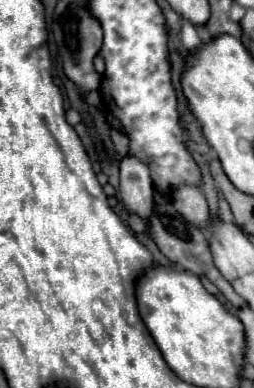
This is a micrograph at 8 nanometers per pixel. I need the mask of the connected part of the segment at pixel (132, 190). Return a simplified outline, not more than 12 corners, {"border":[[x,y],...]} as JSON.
{"border":[[121,161],[121,197],[143,219],[153,209],[149,167]]}

